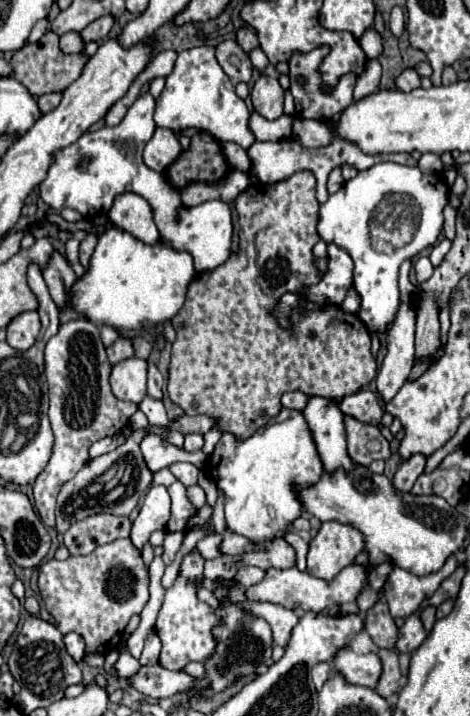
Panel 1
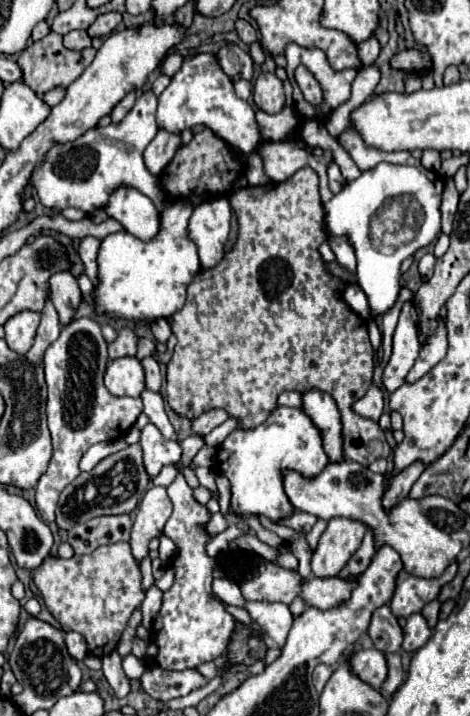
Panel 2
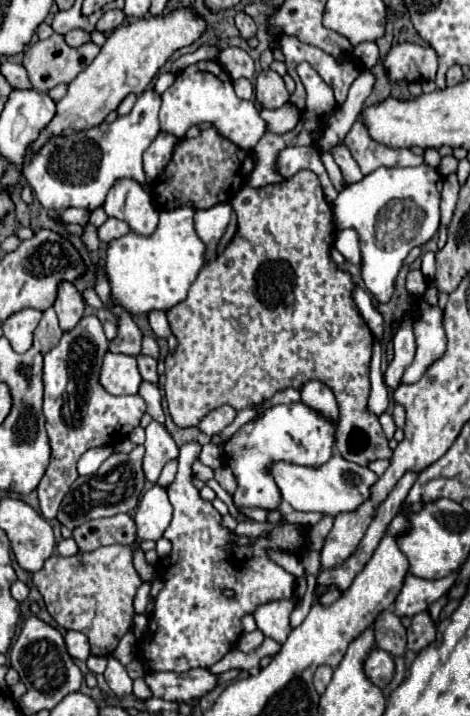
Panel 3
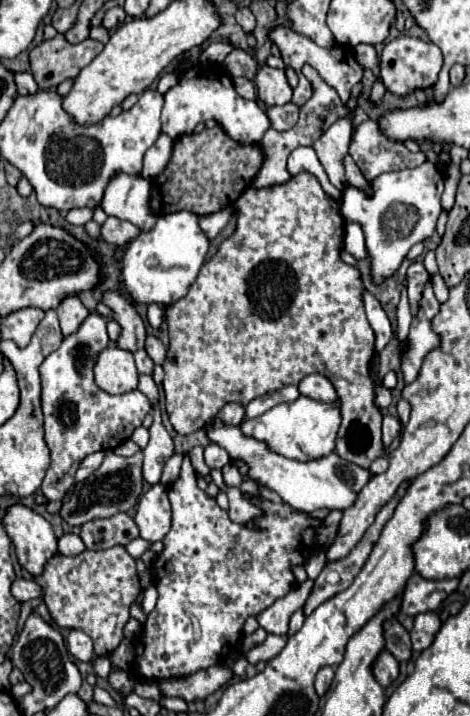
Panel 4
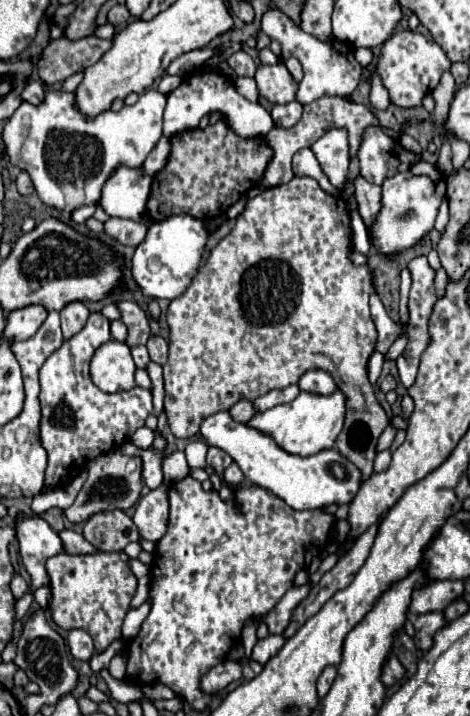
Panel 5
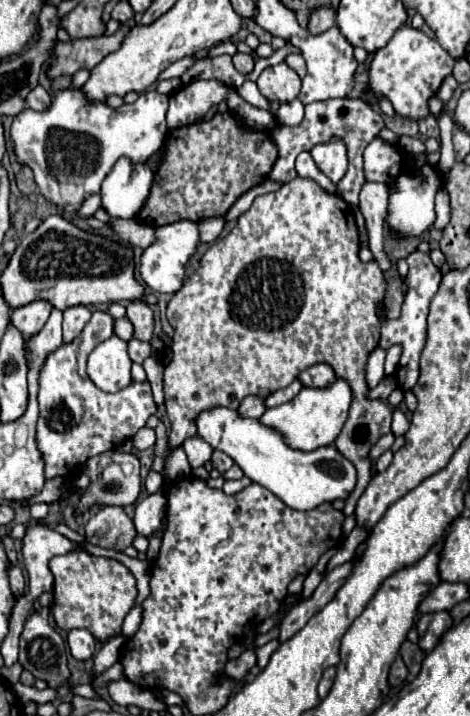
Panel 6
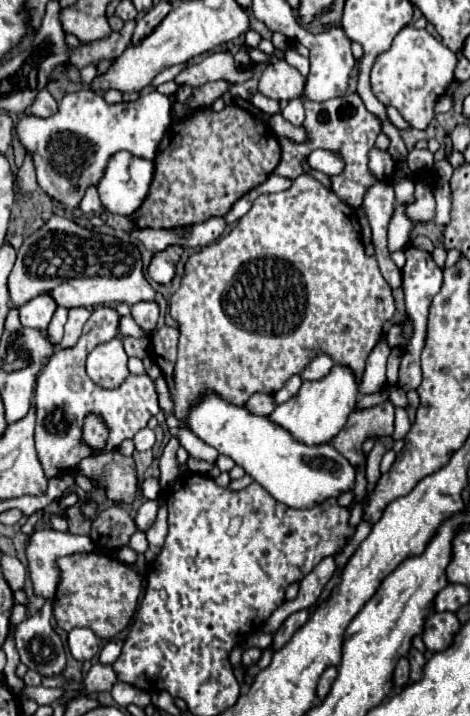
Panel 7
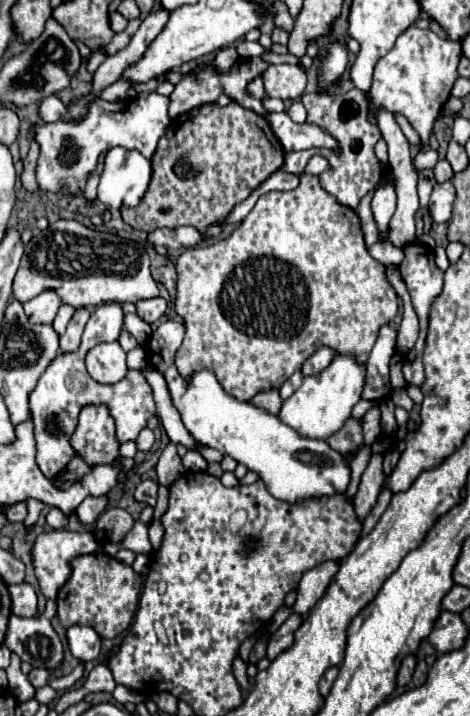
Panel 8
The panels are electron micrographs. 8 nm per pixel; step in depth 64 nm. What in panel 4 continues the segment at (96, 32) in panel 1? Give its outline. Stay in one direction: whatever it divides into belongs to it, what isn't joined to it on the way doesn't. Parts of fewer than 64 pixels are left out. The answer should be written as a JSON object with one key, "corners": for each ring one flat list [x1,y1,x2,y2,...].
{"corners":[[116,6,116,8,112,8,112,10,106,12,102,24,104,24,108,30,116,30,120,24,124,24,124,20,126,20,126,12,124,12,124,8]]}

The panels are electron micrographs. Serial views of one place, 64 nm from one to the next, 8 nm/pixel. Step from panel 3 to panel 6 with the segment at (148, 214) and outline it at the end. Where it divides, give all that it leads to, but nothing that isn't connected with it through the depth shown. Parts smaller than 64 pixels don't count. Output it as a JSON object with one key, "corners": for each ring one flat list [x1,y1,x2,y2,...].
{"corners":[[120,156,100,188,104,210,114,218,134,218,148,198,152,178,150,164,134,164]]}

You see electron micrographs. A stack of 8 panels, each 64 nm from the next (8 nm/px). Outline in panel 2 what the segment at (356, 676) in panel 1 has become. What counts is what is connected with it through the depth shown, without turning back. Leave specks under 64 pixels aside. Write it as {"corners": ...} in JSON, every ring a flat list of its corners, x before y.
{"corners":[[376,648,360,650,350,658,352,670,368,684,372,684,376,690,386,682,388,676,388,662,384,652,376,652]]}

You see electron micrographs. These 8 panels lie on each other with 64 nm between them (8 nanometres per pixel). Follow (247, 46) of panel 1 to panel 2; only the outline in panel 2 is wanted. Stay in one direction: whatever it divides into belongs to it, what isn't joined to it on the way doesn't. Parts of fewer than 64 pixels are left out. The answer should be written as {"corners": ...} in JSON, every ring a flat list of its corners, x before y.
{"corners":[[238,18,238,20,236,20,236,32,238,32,240,40,242,40,242,42,246,42,246,44,252,44,252,42,256,42,256,40,258,40,256,28,254,28,248,20]]}

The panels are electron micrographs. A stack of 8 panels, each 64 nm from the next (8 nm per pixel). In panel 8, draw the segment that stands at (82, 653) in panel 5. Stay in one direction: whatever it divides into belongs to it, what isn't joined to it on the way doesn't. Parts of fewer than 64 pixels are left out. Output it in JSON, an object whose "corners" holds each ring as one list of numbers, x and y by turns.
{"corners":[[70,626,66,630,70,652,78,660,94,660,100,654,100,636,90,626]]}

